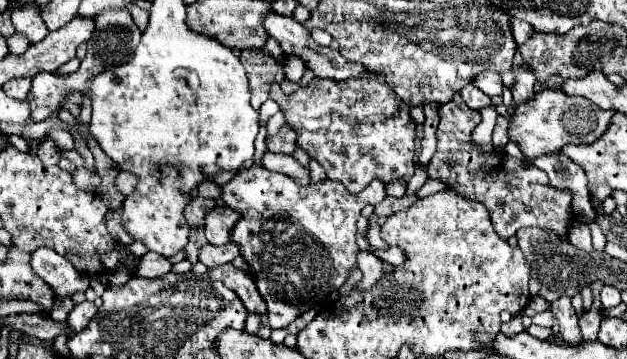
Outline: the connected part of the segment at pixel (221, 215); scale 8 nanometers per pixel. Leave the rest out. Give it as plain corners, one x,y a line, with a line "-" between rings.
211,209
205,217
205,237
211,245
225,245
229,243
229,233
235,221
239,219
239,213
233,209

